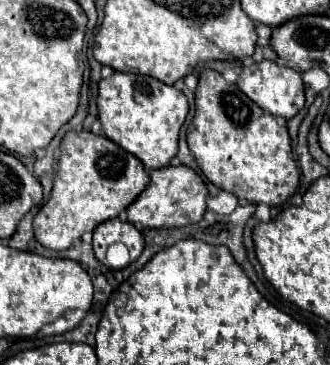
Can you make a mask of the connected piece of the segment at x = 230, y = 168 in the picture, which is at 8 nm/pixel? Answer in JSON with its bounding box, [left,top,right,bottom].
[186,69,300,207]

